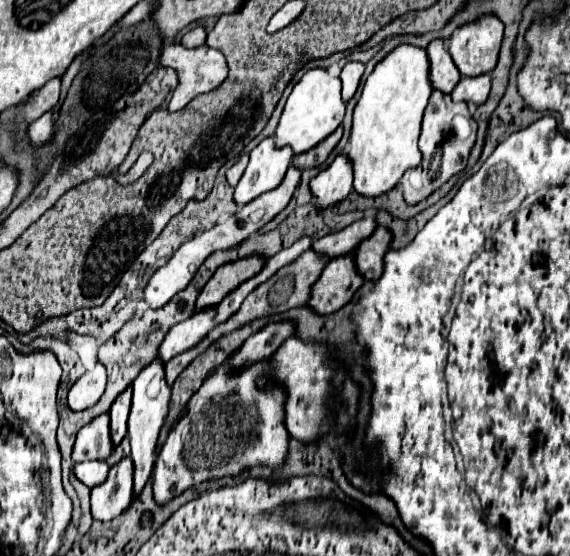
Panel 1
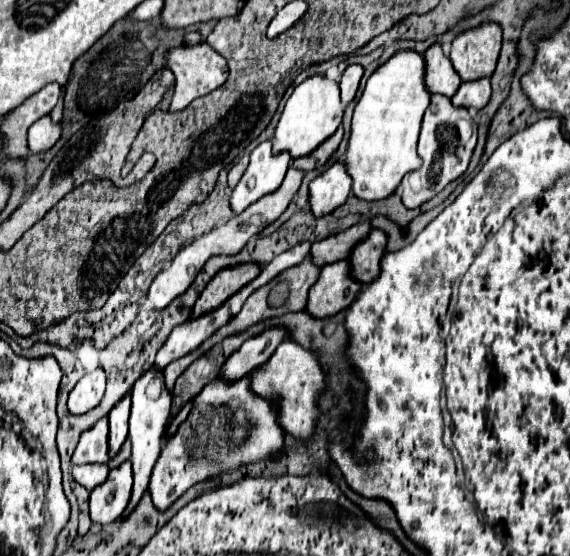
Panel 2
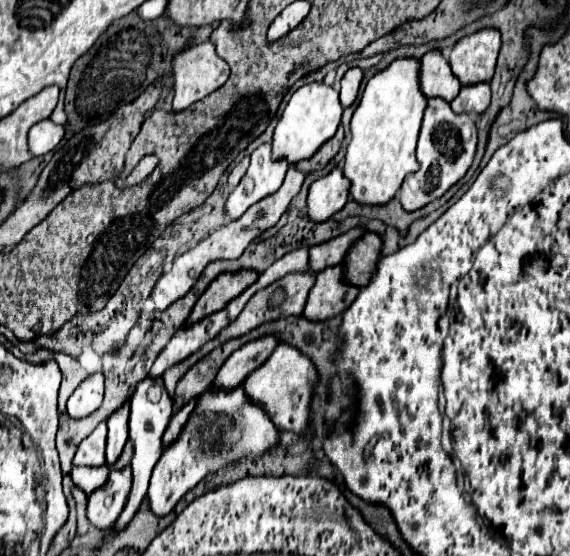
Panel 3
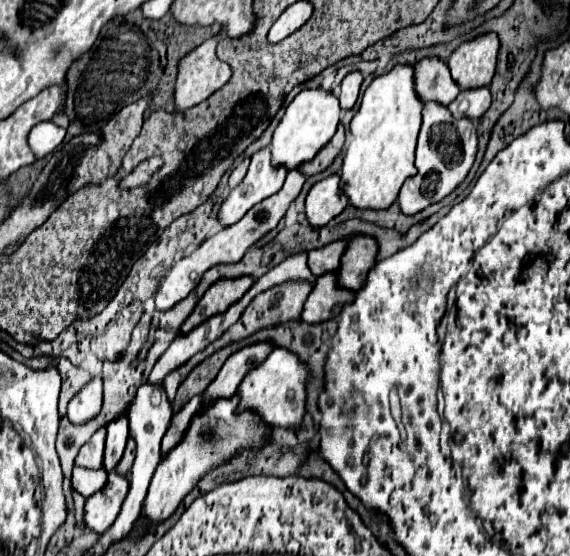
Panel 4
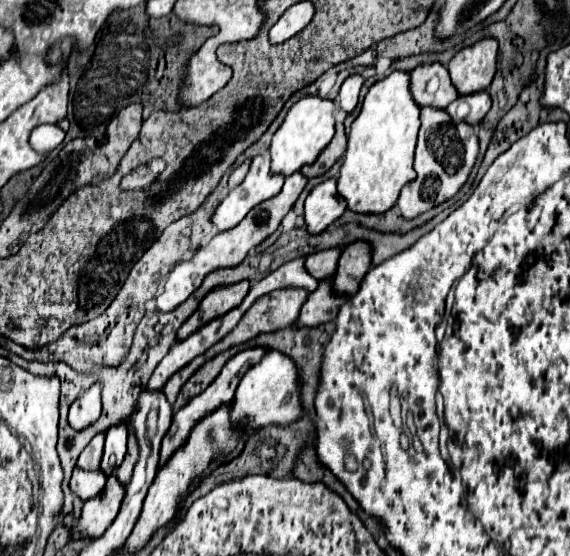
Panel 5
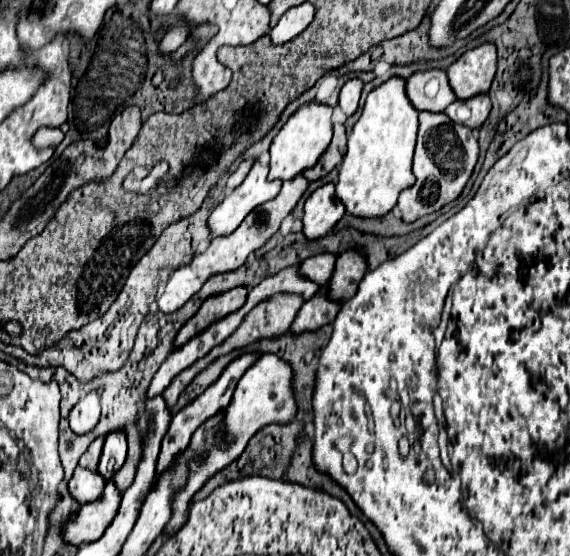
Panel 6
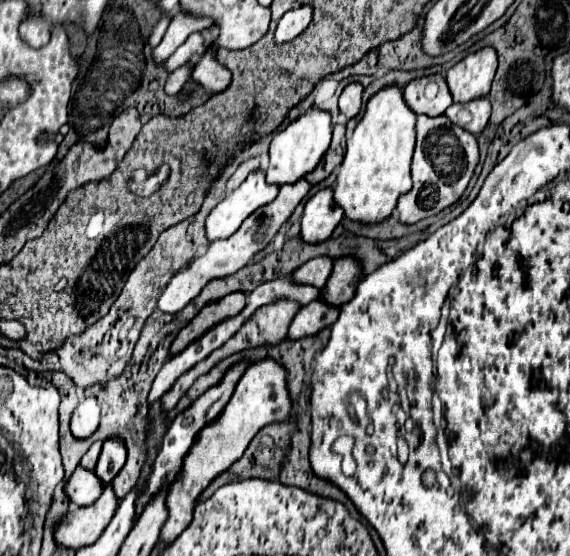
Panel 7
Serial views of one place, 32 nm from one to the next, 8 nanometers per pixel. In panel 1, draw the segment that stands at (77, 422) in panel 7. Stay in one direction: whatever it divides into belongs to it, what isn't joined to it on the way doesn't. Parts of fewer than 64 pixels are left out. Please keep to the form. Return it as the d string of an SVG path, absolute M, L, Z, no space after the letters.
M98 364L94 370L86 372L68 392L68 408L74 408L74 412L82 412L86 408L92 408L104 394L106 386L106 368Z

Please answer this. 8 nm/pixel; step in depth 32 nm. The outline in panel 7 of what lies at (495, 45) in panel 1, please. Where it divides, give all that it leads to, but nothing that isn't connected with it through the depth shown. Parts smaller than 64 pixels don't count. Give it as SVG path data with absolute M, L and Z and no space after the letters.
M482 48L480 52L466 56L462 62L452 66L446 74L452 100L464 104L482 96L488 96L494 80L498 60L494 48Z

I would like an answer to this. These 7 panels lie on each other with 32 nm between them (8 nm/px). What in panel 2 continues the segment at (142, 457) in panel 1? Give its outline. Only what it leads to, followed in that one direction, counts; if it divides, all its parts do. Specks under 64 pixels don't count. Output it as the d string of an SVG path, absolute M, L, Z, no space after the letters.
M152 368L134 384L132 412L130 412L130 442L132 442L130 462L132 462L132 470L134 470L134 486L132 486L132 496L130 496L128 508L124 510L122 518L128 518L132 514L132 510L136 508L136 504L140 502L140 498L144 496L144 492L148 488L152 468L154 468L154 464L160 456L160 450L162 450L162 434L164 434L168 420L170 420L170 404L172 404L172 394L168 392L168 388L164 384L162 372L156 372Z

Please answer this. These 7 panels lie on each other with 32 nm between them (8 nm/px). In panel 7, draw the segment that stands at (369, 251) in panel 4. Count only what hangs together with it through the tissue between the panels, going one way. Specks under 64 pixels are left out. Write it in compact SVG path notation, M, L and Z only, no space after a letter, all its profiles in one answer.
M352 258L336 260L324 290L320 292L320 300L340 308L348 300L352 300L360 278L362 278L362 266L356 260Z

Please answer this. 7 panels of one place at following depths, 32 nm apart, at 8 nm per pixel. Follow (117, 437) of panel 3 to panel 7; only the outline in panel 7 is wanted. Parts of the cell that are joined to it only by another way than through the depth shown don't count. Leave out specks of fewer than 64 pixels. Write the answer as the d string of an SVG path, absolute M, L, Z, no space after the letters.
M106 440L96 464L94 474L100 478L102 486L108 486L114 476L120 472L120 468L126 462L126 448L120 440Z

